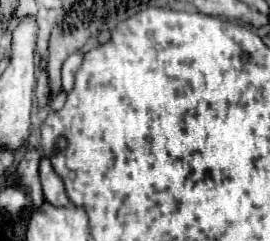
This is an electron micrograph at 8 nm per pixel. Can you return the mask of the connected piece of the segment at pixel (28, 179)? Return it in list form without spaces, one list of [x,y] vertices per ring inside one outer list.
[[[30,149],[18,165],[18,175],[30,195],[30,203],[34,209],[44,203],[44,193],[42,193],[40,179],[38,179],[38,163],[40,163],[40,153],[36,149]]]

